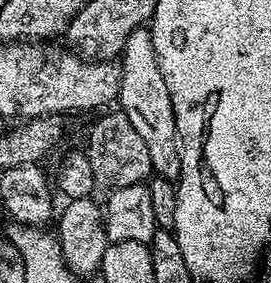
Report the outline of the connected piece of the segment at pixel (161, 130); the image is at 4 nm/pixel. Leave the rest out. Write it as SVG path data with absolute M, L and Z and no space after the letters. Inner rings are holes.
M141 28L130 32L124 49L118 58L120 67L120 96L118 106L142 135L142 141L150 151L150 164L161 178L180 177L180 141L176 139L174 104L170 104L170 91L166 88L166 76L158 68L158 56L154 52L152 31Z

